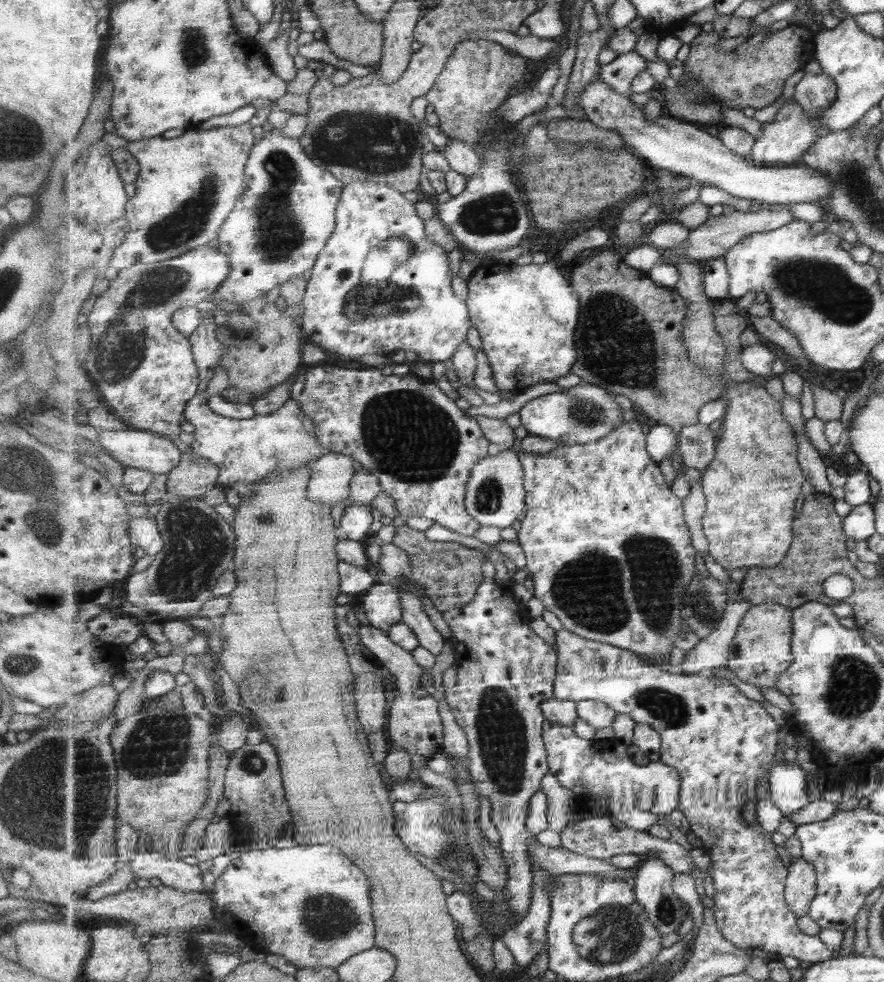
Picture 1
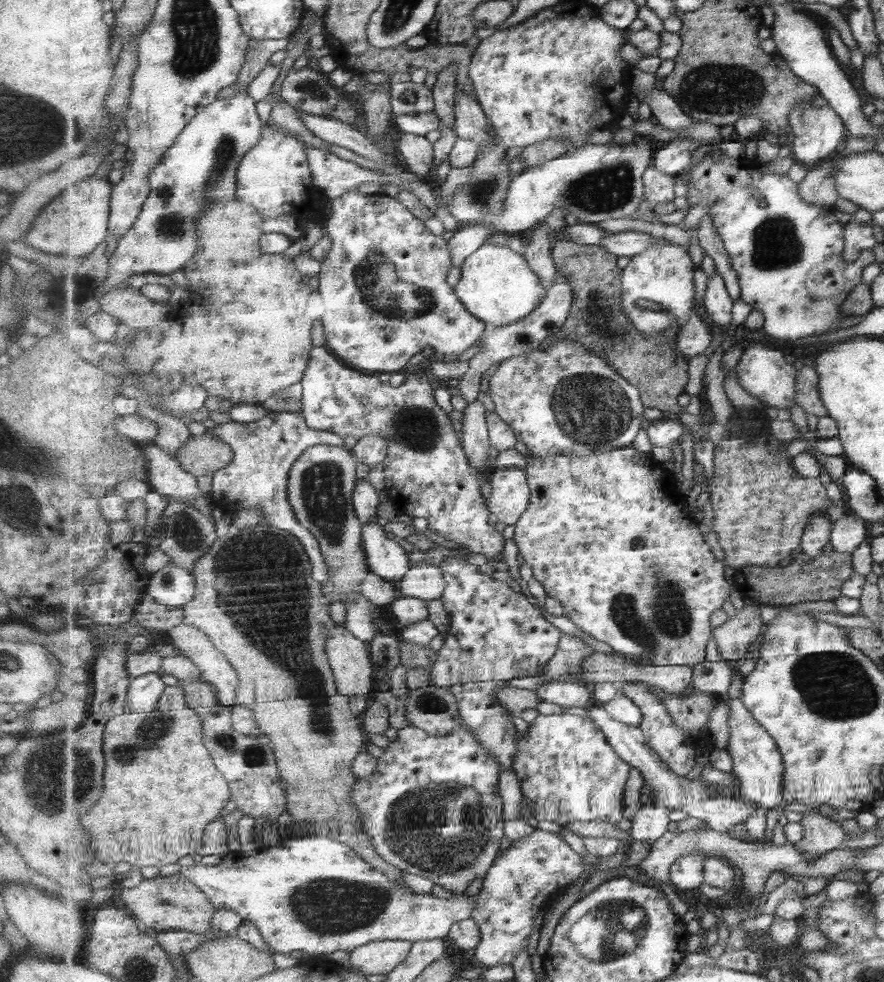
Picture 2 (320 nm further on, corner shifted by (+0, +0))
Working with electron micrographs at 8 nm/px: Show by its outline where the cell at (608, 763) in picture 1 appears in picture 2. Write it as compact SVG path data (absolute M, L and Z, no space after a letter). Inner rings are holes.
M571 714L539 715L530 724L528 733L516 742L514 771L518 774L525 796L531 802L532 816L539 822L551 820L560 827L573 822L598 820L619 824L625 816L625 797L632 765L626 763L609 744L602 728L591 718Z

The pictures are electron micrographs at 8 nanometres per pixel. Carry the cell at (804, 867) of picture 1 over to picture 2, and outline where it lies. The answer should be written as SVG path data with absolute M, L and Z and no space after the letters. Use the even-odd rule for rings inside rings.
M808 811L802 812L800 822L804 826L804 837L796 845L810 861L832 850L844 848L848 832L842 823Z

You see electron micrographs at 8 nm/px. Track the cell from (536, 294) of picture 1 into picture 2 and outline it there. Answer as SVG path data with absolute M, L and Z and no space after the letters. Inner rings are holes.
M483 244L469 255L461 266L461 278L454 286L461 302L487 325L507 326L535 312L544 297L544 285L533 272L524 254L513 252L509 246Z

